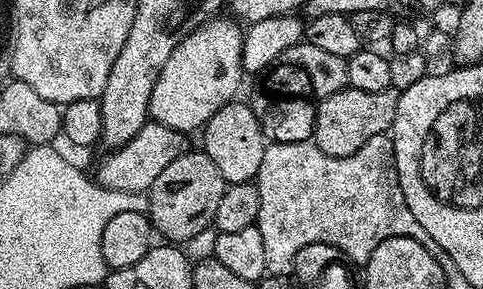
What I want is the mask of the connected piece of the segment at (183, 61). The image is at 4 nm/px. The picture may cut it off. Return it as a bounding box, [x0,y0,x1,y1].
[149,20,244,135]

